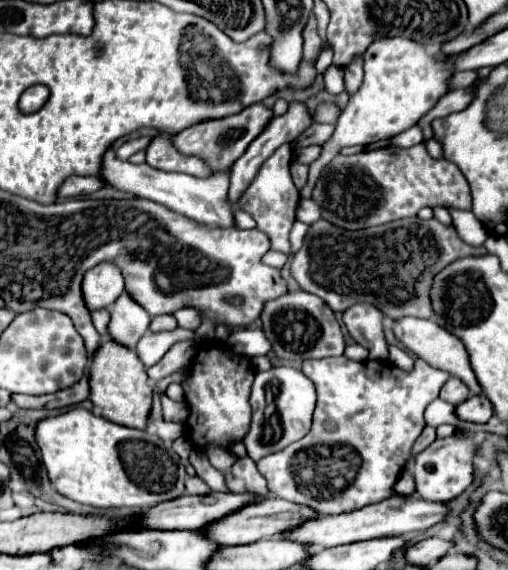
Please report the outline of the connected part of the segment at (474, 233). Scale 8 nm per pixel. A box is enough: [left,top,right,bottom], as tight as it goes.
[448,208,490,246]

